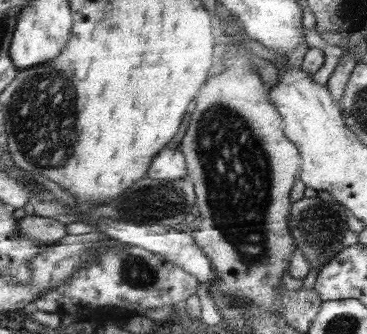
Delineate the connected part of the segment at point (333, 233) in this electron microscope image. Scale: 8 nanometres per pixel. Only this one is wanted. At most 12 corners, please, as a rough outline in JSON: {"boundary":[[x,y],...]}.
{"boundary":[[303,197],[287,219],[310,270],[329,264],[348,230],[341,202]]}

